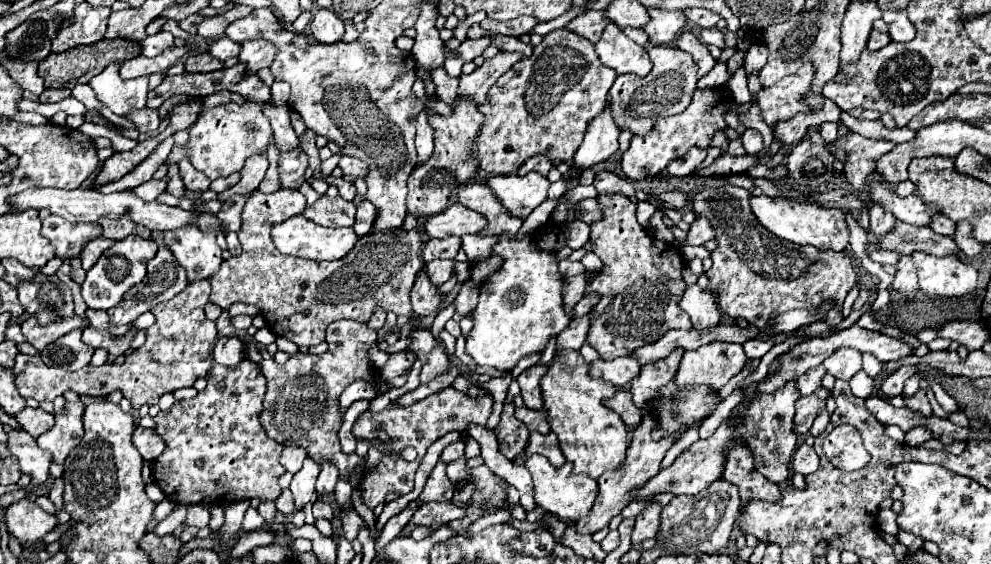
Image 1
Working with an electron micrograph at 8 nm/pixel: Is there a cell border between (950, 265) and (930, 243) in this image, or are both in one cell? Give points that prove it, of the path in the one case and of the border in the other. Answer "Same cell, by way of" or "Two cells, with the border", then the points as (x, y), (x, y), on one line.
Two cells, with the border (911, 256), (914, 252), (917, 251), (925, 252), (926, 254), (931, 254), (932, 256), (939, 257), (958, 255)

